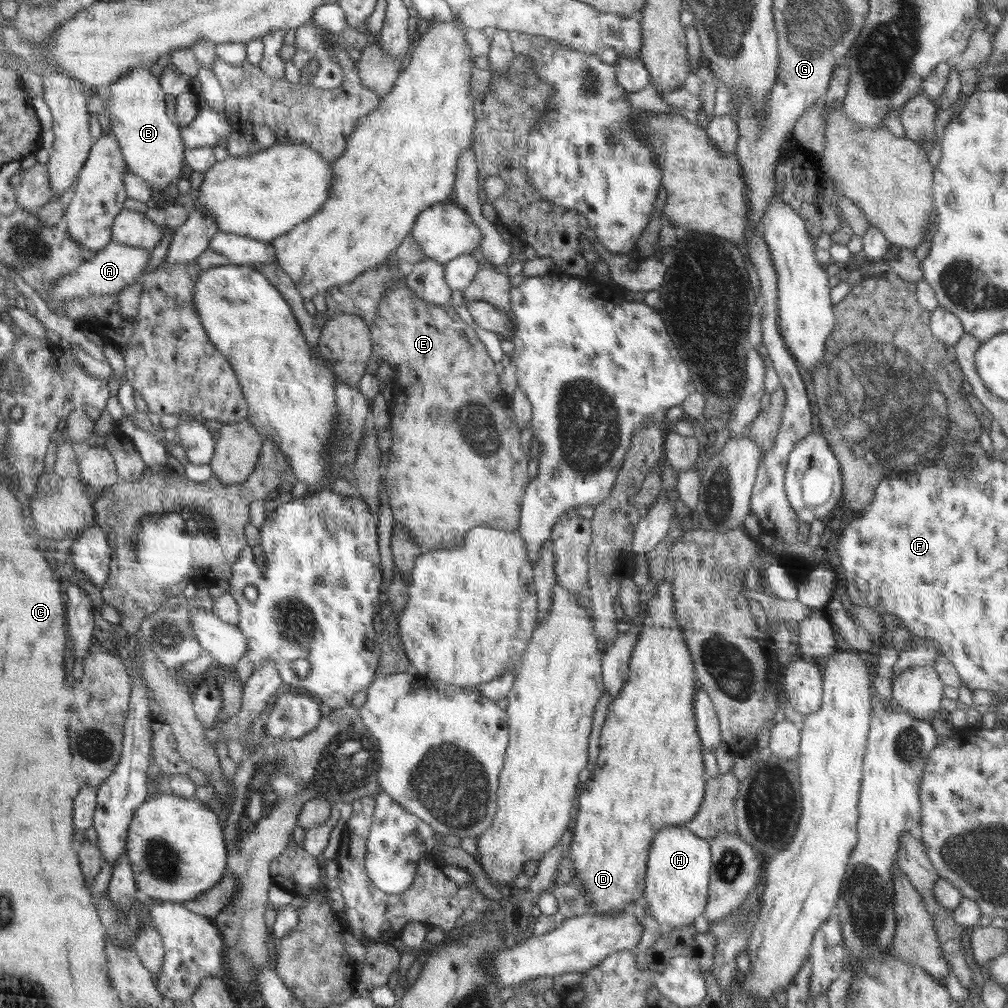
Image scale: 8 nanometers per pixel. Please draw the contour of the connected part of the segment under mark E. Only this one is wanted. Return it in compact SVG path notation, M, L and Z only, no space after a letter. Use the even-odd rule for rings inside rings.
M405 277L391 286L380 302L380 311L372 326L374 352L380 361L386 361L391 368L396 372L397 377L392 382L393 400L402 398L402 402L396 401L396 410L392 414L390 422L392 424L392 440L394 444L390 445L388 450L388 466L384 474L384 488L388 492L389 504L392 509L395 522L401 523L408 531L409 536L419 544L428 545L428 550L454 548L462 544L469 530L480 525L488 525L497 530L517 532L520 526L520 507L524 498L526 487L532 478L528 475L528 456L522 450L520 440L520 430L514 424L513 418L508 418L506 414L506 406L511 400L506 400L498 386L498 374L494 368L492 358L488 356L484 344L478 340L476 332L472 328L468 328L456 314L456 309L448 308L447 304L430 304L416 296L405 284ZM397 422L400 422L404 428L416 428L416 430L398 430ZM406 438L406 442L412 442L416 446L400 446L400 442Z

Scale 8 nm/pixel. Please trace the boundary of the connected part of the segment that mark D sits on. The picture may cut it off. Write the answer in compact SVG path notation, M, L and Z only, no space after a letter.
M668 572L665 580L655 590L652 590L651 596L649 596L648 603L646 604L646 619L642 622L642 629L637 636L636 645L634 645L631 652L627 682L620 689L620 694L609 704L608 714L602 726L602 734L600 734L598 758L594 763L594 769L591 770L592 774L587 781L580 783L577 793L578 813L575 818L576 824L574 824L570 851L566 855L568 860L573 862L573 869L576 873L575 879L581 880L581 889L585 892L585 896L589 898L589 905L593 906L593 914L609 914L609 912L614 914L615 912L630 910L632 904L643 896L647 858L654 837L665 826L683 825L691 818L694 818L705 795L707 781L703 777L703 746L698 735L693 711L693 700L698 688L698 680L696 679L696 673L694 673L692 655L688 647L686 647L686 641L684 641L684 637L682 637L680 629L678 629L678 621L674 617L674 595L672 595L671 582L672 576Z

